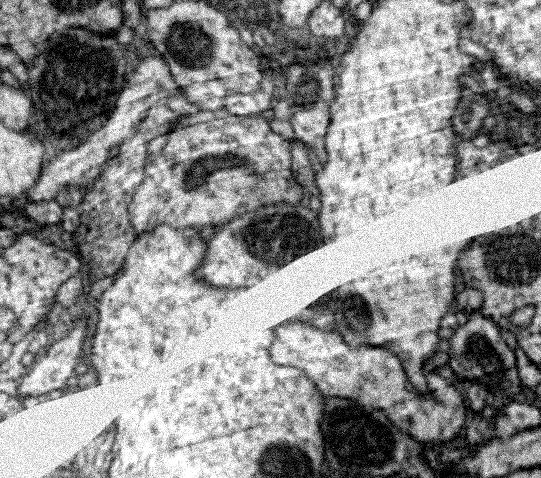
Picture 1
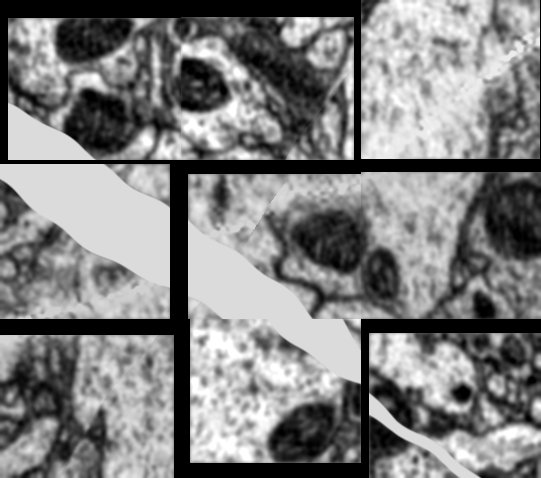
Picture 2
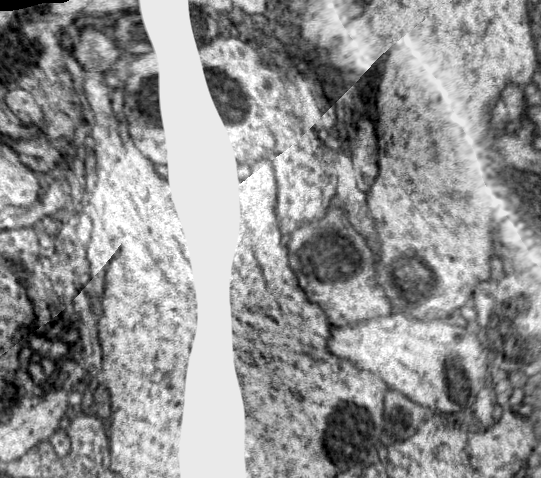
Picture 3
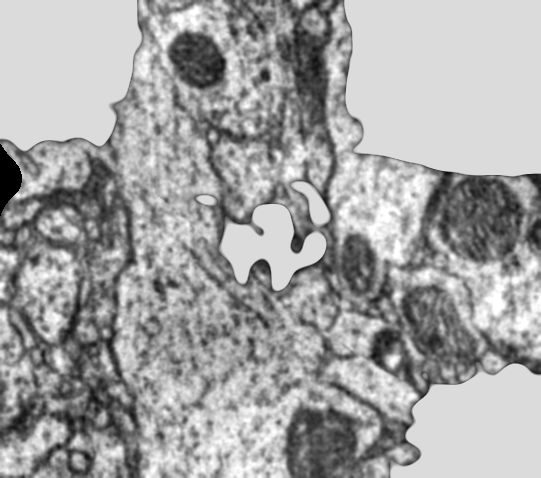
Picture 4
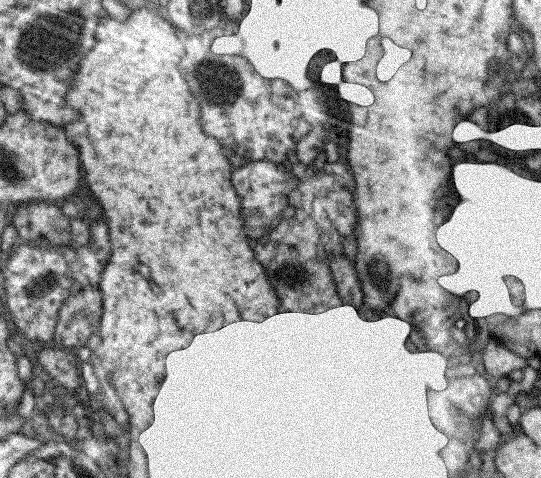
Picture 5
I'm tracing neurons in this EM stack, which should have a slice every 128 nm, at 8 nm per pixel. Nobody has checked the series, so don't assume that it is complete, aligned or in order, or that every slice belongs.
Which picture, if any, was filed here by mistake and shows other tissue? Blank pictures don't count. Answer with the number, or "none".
none

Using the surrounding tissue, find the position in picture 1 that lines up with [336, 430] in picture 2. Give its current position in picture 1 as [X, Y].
[325, 472]

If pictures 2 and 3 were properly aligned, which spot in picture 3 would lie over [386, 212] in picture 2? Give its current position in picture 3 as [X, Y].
[398, 223]

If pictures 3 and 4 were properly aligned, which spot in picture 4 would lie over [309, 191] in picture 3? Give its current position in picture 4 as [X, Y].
[255, 186]

